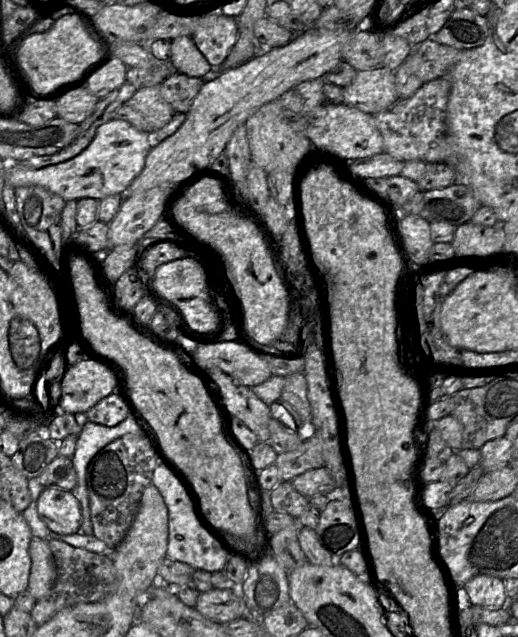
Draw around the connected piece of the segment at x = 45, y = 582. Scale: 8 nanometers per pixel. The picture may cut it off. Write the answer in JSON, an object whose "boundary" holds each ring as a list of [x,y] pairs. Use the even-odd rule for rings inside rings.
{"boundary":[[[32,537],[29,555],[31,571],[27,590],[39,601],[50,592],[56,579],[54,558],[48,540]]]}

